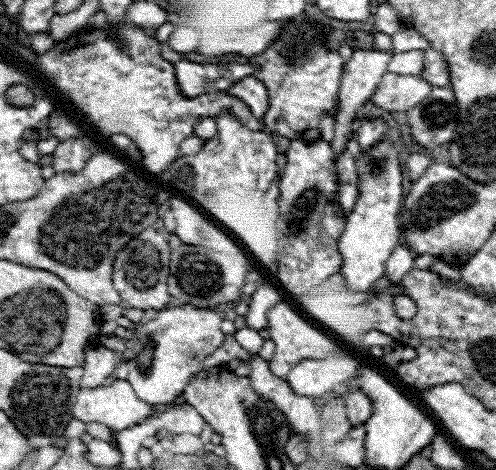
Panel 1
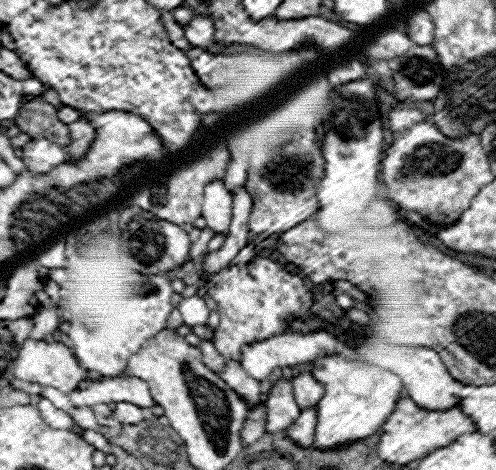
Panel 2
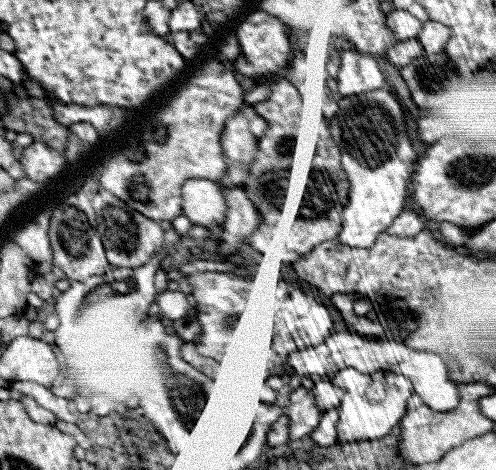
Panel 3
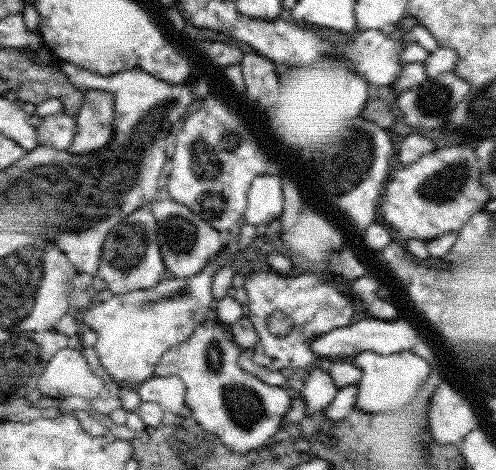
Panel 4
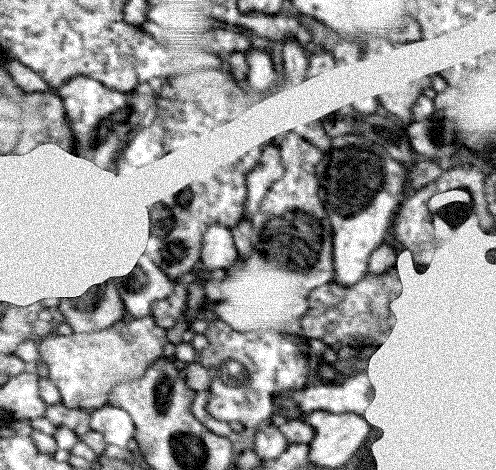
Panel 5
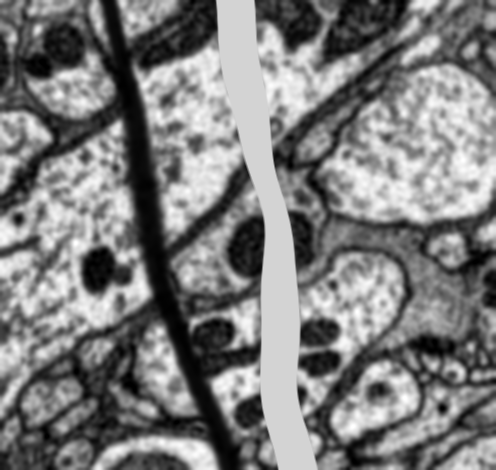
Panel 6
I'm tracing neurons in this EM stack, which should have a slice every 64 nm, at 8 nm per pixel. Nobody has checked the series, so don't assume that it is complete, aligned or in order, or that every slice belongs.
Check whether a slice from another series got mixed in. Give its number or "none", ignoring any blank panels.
6

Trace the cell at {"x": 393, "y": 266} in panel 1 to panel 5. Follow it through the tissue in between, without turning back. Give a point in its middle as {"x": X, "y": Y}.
{"x": 383, "y": 259}

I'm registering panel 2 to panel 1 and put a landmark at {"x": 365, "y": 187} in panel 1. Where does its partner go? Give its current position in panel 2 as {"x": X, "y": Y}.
{"x": 336, "y": 137}

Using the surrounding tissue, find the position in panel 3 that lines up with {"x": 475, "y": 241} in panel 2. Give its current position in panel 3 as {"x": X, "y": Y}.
{"x": 494, "y": 251}

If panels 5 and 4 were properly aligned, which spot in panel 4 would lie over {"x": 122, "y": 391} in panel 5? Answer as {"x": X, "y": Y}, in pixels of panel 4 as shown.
{"x": 173, "y": 354}

